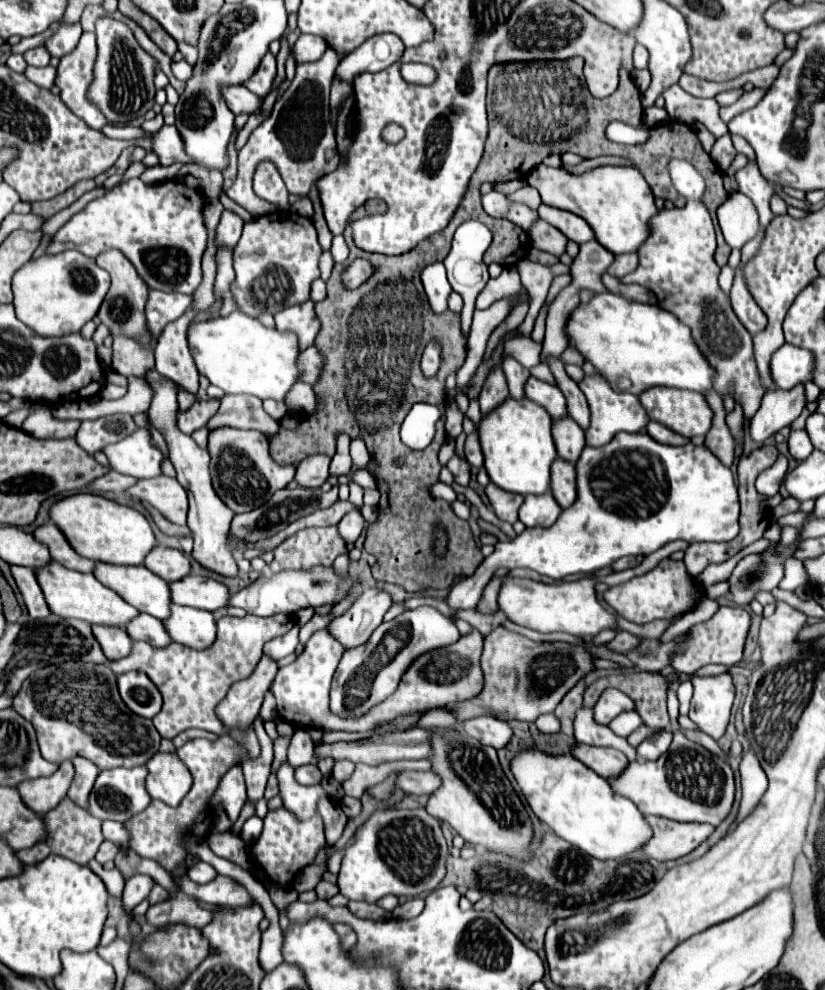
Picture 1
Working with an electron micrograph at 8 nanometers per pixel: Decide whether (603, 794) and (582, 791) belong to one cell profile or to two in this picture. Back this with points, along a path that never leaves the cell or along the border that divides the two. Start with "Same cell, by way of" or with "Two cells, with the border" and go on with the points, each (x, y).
Same cell, by way of (593, 788)

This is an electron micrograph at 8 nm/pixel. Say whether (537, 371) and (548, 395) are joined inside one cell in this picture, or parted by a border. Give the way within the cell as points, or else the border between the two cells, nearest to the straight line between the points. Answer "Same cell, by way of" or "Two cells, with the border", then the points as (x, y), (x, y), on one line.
Two cells, with the border (531, 376), (534, 376), (535, 378), (542, 380), (543, 382), (547, 382), (552, 386), (557, 386)

